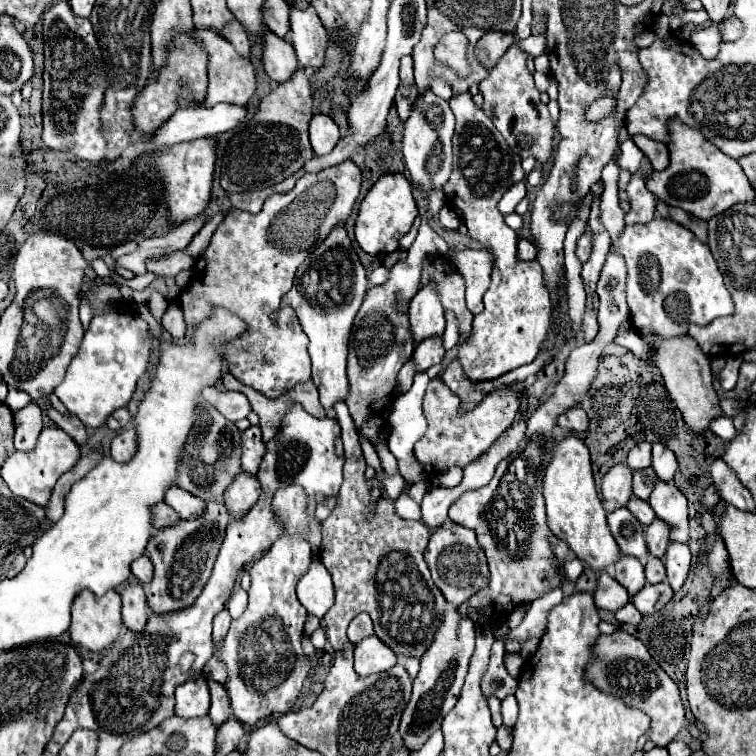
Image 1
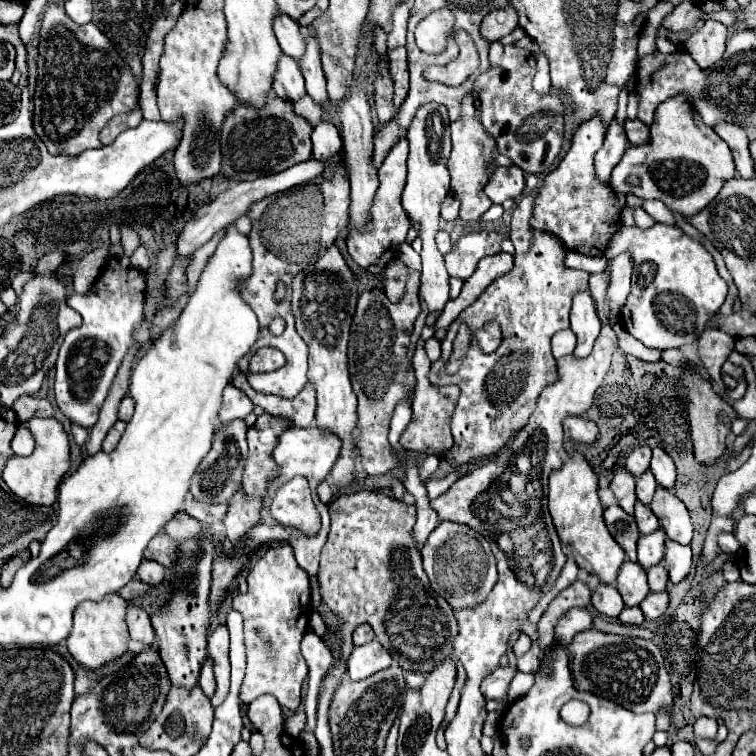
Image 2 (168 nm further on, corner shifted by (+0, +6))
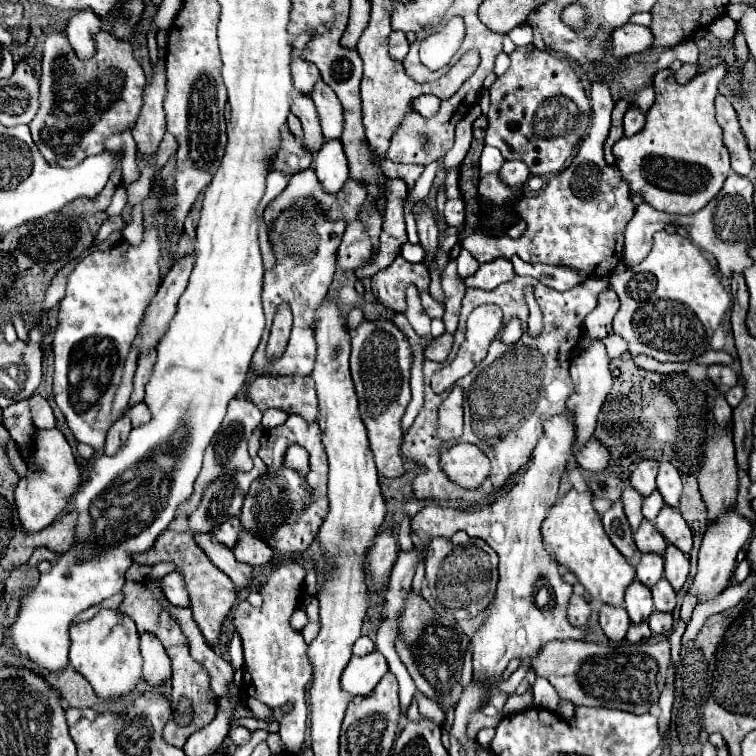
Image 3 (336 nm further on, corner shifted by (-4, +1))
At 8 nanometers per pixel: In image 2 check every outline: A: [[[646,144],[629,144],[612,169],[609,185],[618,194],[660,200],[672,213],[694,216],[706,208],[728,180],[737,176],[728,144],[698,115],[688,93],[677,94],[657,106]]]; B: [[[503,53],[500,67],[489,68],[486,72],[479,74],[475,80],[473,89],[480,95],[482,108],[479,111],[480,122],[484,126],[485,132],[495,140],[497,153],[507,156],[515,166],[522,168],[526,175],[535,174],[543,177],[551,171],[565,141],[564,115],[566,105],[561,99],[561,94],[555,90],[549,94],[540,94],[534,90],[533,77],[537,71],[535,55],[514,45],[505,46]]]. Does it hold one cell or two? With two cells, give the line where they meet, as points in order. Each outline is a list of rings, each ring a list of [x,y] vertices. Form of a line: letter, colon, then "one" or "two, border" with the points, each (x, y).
A: one
B: one

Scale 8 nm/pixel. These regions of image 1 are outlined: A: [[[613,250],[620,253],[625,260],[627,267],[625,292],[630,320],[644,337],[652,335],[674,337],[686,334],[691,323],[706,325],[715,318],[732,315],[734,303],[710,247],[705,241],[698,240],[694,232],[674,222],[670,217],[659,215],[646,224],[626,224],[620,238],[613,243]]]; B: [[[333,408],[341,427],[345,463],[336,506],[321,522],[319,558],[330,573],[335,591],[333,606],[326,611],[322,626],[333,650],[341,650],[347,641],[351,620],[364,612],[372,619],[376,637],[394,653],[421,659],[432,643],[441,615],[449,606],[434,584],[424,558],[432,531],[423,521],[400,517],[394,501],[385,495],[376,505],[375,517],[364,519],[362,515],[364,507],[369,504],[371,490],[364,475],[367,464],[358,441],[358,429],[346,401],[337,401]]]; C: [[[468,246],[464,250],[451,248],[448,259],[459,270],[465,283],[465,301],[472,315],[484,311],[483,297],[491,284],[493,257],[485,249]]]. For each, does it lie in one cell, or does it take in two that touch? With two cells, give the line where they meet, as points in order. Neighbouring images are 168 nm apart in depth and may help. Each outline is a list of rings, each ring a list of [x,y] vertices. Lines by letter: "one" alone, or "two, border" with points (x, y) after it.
A: one
B: one
C: one

